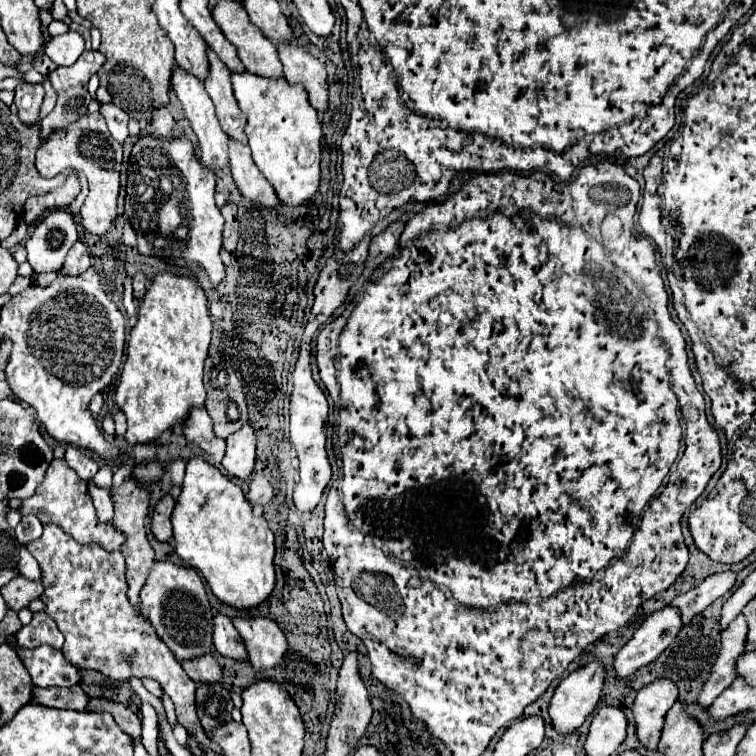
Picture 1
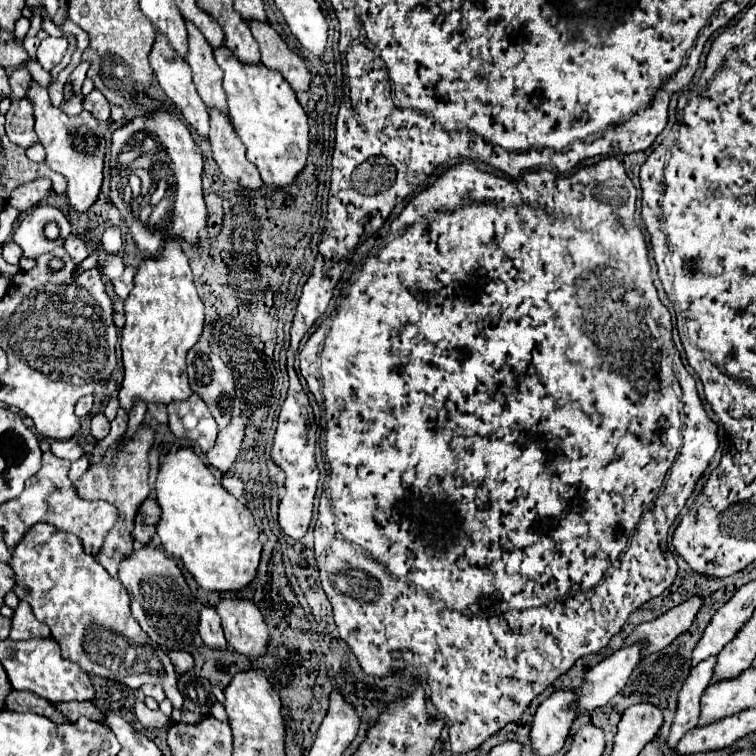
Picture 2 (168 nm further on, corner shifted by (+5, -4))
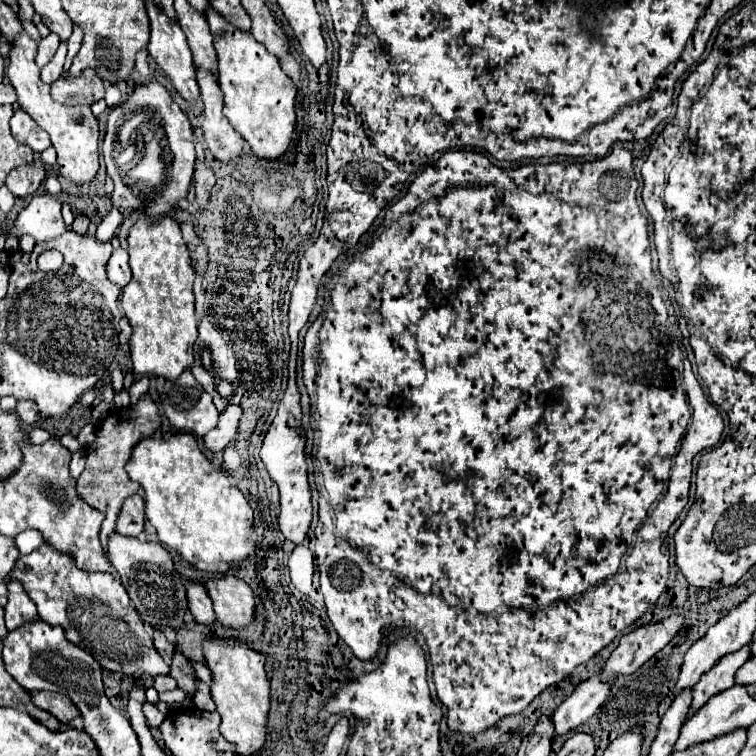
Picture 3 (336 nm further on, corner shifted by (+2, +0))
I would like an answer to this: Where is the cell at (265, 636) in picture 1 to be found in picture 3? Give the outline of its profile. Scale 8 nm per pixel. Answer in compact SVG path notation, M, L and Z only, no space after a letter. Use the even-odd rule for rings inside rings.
M235 576L209 578L205 588L213 600L215 616L229 628L245 628L255 620L255 594L253 590Z

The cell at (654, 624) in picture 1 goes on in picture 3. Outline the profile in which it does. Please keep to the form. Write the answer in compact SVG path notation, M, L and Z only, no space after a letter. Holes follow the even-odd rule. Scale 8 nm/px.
M597 674L577 684L573 694L553 712L555 734L561 736L587 722L607 700L611 686L613 686L611 682L605 682L603 676L597 676Z

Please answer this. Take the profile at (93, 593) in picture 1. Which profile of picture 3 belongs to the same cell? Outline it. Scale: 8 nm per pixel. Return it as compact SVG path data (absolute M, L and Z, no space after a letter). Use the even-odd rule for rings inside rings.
M41 544L27 556L19 556L9 580L23 584L27 596L37 604L43 622L59 624L75 646L89 652L105 670L129 674L133 678L167 676L169 664L153 644L153 632L145 628L121 580L111 572L85 572L75 566L67 552Z

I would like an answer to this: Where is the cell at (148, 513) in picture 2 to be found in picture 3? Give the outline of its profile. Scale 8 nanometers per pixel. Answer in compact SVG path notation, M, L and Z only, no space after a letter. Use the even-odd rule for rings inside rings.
M141 494L125 500L117 520L117 532L123 536L139 536L145 526L145 498Z

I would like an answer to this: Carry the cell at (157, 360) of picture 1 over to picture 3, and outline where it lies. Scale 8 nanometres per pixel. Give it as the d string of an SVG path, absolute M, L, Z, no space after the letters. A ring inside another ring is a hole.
M169 216L159 220L137 220L135 226L129 232L129 266L133 272L131 282L123 288L123 310L129 318L129 324L133 328L129 348L133 358L133 378L139 380L143 376L163 376L165 380L175 380L185 370L193 366L193 342L197 338L197 316L195 316L195 296L193 296L193 282L195 272L191 268L189 250L183 242L181 228L175 220Z

